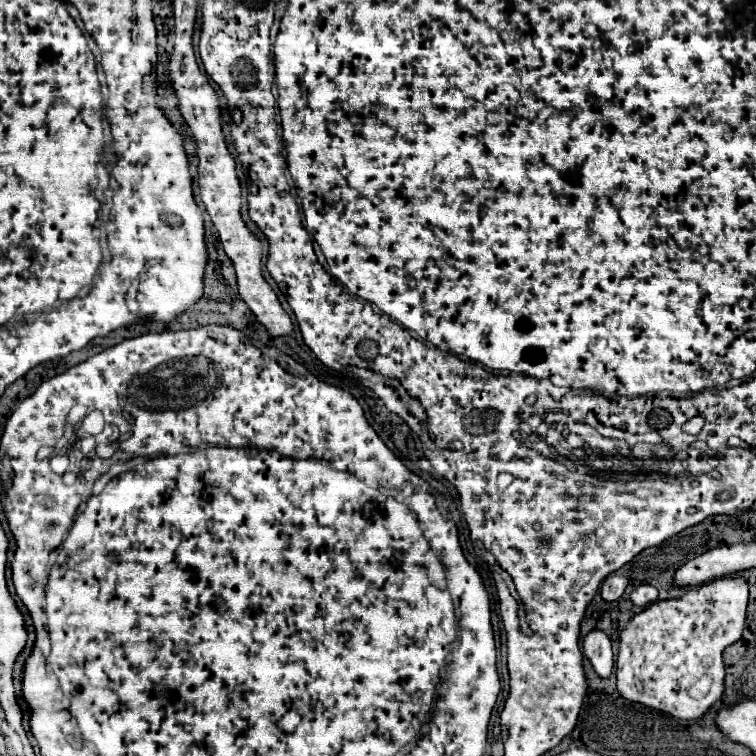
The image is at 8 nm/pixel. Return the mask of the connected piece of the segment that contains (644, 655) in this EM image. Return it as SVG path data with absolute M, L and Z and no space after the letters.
M722 576L708 584L688 590L678 598L658 600L646 610L638 612L620 632L620 652L616 660L616 690L634 704L660 710L680 720L700 718L724 690L722 652L726 646L738 642L744 632L748 606L748 584L742 576Z

